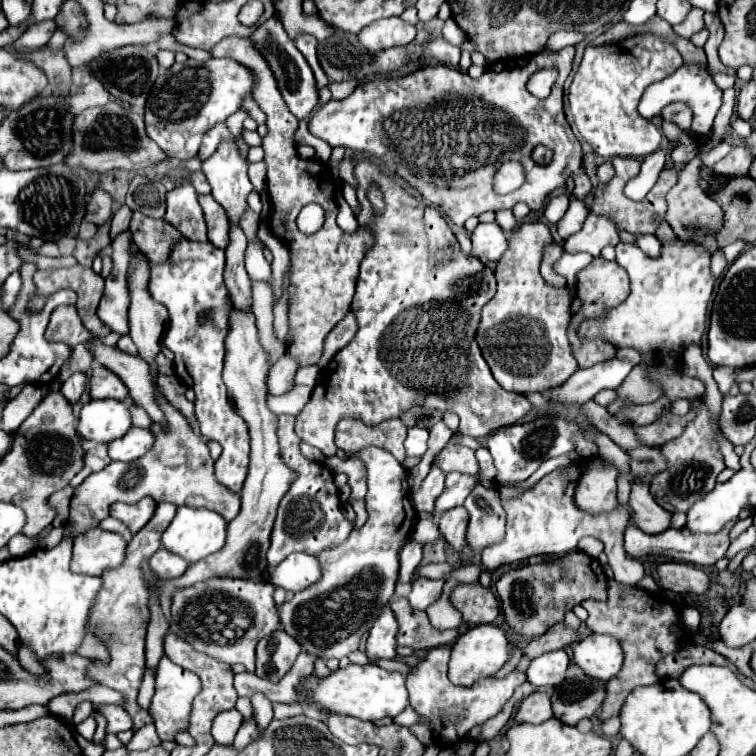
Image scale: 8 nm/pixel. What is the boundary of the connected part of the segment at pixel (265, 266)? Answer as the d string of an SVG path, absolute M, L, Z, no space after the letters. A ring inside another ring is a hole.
M250 244L246 248L246 270L252 280L260 280L266 284L272 282L272 268L270 262L266 262L266 258L262 256L260 244Z

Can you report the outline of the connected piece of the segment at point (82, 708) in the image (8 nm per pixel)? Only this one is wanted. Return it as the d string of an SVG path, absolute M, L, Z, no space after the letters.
M90 700L80 702L80 704L76 706L76 710L74 710L74 724L80 724L82 720L86 720L86 718L92 714L92 710L94 710L94 706L92 706Z

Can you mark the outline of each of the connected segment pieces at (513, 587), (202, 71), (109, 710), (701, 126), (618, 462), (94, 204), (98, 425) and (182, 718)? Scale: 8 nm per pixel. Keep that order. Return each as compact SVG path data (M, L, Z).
M570 552L562 560L522 566L520 570L506 572L496 582L496 590L502 600L502 612L508 626L524 638L536 638L550 626L562 622L566 610L582 604L584 598L606 600L606 574L596 558L584 552Z
M188 58L184 64L174 64L172 68L168 68L158 76L158 80L150 90L146 102L146 132L166 152L166 156L178 160L190 160L198 154L204 132L208 132L214 124L224 122L230 114L240 110L242 98L248 92L252 92L252 82L254 82L252 72L230 58L212 58L206 64Z
M96 706L108 720L108 732L112 734L118 734L118 732L124 732L124 730L132 730L132 718L130 714L126 714L124 708L120 706Z
M684 64L672 76L664 78L662 86L648 86L646 88L646 92L640 100L638 112L642 118L652 120L652 118L658 118L662 114L662 108L672 104L672 102L686 102L692 106L692 112L694 112L692 132L696 134L696 140L700 140L710 132L712 122L714 122L714 118L722 106L722 90L714 84L714 80L708 76L708 72L704 68L698 68L694 64Z
M600 434L596 438L596 446L600 450L600 456L614 464L620 472L620 478L618 478L618 498L624 506L628 506L628 494L630 494L630 480L634 478L632 476L632 470L630 470L630 456L620 448L616 446L606 434Z
M96 190L88 202L88 212L86 212L86 220L102 226L104 222L108 222L112 216L112 198L104 192L104 190Z
M90 400L84 404L78 418L78 432L86 440L112 442L130 430L130 410L126 402L118 400Z
M162 656L162 660L158 664L158 672L155 674L154 698L152 698L152 704L148 709L160 740L174 740L174 734L178 730L188 728L188 716L192 710L192 700L198 692L200 692L200 678L194 672L184 670L184 668L176 666L174 662L170 662L166 656Z

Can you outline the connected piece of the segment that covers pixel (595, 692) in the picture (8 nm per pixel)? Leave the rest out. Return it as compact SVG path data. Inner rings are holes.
M580 674L556 686L552 694L554 716L564 724L576 726L584 718L592 718L606 700L606 682Z

